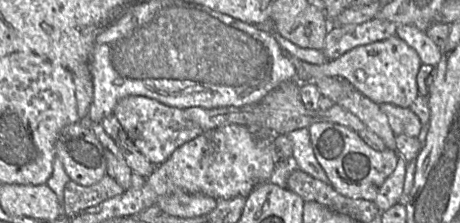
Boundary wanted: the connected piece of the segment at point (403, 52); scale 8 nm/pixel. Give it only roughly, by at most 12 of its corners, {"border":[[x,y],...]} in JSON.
{"border":[[397,34],[320,65],[291,55],[294,81],[343,78],[407,108],[422,65]]}

